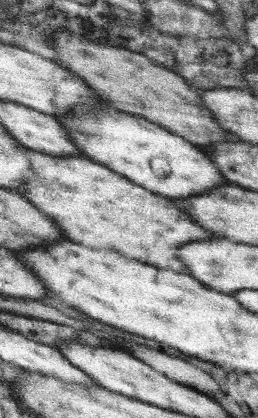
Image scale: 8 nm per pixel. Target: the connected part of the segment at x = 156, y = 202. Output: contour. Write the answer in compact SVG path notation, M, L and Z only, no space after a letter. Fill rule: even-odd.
M29 149L28 157L34 171L37 172L36 180L24 187L16 188L16 192L22 192L32 204L38 204L38 208L42 208L42 212L46 212L50 218L56 216L54 220L62 224L68 238L78 244L122 252L122 256L130 256L132 260L142 260L146 264L158 264L158 268L182 272L186 266L182 260L176 258L176 250L184 246L184 242L216 239L216 233L198 226L195 220L180 210L181 207L174 200L166 200L167 197L164 195L136 184L122 173L114 172L114 169L95 163L86 156L52 156Z

